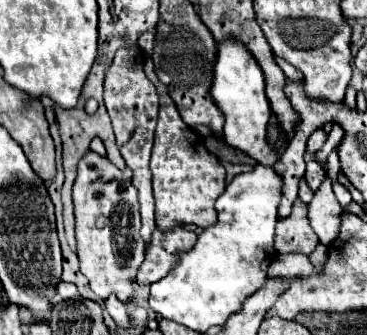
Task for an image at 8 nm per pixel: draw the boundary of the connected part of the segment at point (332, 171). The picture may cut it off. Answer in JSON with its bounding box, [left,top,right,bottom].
[327,145,340,184]

